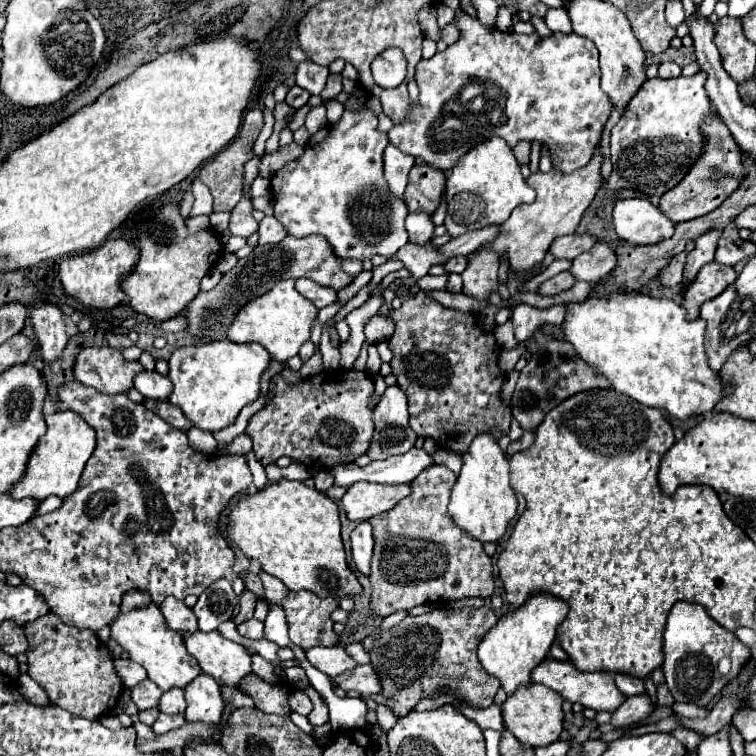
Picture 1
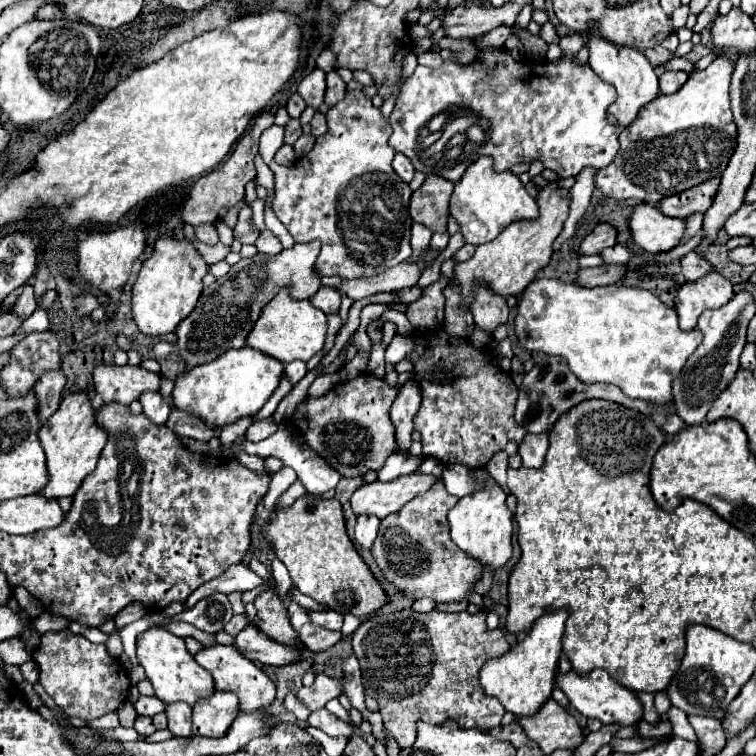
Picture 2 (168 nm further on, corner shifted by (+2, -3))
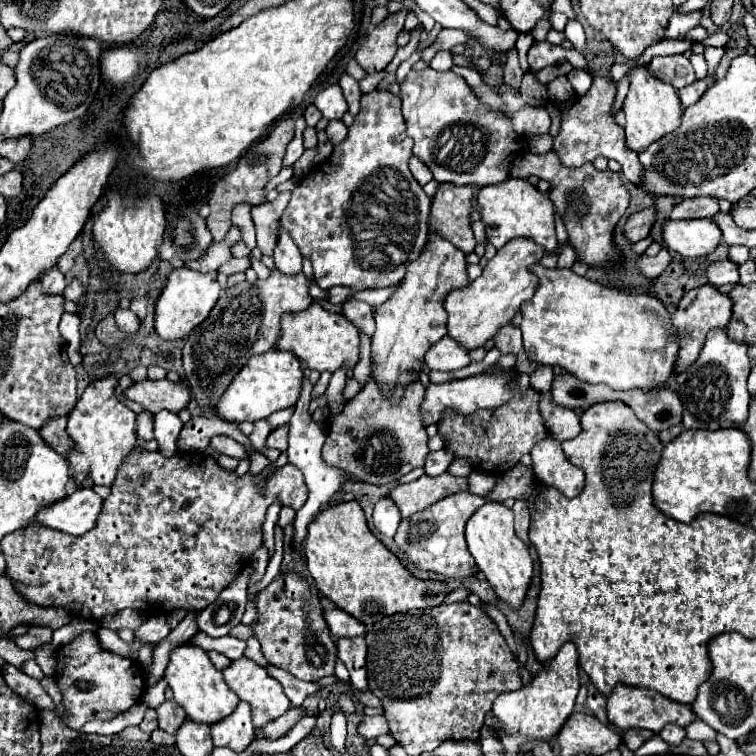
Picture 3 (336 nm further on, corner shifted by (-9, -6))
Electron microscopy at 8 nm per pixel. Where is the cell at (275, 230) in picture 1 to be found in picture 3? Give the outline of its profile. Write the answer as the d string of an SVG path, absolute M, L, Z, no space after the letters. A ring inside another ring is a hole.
M279 223L279 243L275 247L273 259L275 259L275 267L287 275L301 271L303 255L299 253L299 247L291 241L291 235L281 229L281 223Z

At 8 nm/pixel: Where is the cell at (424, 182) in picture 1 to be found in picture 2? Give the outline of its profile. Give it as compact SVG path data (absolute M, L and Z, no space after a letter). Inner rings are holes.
M428 176L420 190L410 198L410 216L414 222L426 226L432 232L446 232L448 226L448 202L452 196L454 184L440 178Z

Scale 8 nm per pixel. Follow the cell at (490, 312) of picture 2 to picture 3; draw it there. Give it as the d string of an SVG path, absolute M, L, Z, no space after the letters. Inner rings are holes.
M507 323L499 329L499 335L493 337L495 341L495 347L501 349L501 353L519 353L519 349L523 347L521 343L521 333L519 333L519 327Z

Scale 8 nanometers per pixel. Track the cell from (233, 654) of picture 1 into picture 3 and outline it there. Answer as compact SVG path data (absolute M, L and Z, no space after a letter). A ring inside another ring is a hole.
M249 657L231 661L231 665L223 669L223 677L237 697L251 705L253 725L257 729L289 709L289 697L283 693L281 683Z

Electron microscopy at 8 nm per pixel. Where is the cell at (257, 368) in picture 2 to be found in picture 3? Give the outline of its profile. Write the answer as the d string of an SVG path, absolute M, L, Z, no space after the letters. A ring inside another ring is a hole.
M271 349L267 353L253 355L247 361L247 365L233 377L227 393L219 397L215 405L215 415L231 423L243 423L243 421L255 423L259 419L267 419L271 413L295 405L301 389L301 379L303 369L293 353Z

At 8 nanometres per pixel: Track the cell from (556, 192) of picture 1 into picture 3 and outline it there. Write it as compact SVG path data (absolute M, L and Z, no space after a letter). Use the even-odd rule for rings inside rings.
M517 237L503 245L497 255L483 267L481 277L463 289L453 289L445 297L447 335L459 341L467 351L483 347L485 341L499 331L499 327L513 319L513 315L519 311L519 305L533 297L539 279L531 273L529 267L539 263L545 255L549 253L543 247L537 247L529 237Z

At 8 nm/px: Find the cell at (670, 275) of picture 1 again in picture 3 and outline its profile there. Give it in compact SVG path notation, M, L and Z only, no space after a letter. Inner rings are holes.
M729 259L709 263L705 273L707 273L709 283L715 285L715 287L721 287L721 285L727 285L727 283L737 283L739 281L737 265L733 261L729 261Z

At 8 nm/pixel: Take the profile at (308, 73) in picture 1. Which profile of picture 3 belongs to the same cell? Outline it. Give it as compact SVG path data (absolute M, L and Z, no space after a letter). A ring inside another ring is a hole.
M331 83L331 85L323 87L315 97L315 107L329 121L331 119L341 119L343 113L347 111L347 103L345 103L345 97L341 93L341 87L337 83Z

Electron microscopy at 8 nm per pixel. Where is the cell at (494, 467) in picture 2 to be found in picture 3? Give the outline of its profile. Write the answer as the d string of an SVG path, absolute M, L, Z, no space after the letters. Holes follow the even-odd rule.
M517 499L512 507L514 513L514 529L516 535L527 545L531 545L529 539L529 527L531 522L530 512L527 502Z

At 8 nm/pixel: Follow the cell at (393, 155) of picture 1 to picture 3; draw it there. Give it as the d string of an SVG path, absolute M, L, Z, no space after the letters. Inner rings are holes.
M411 157L409 159L409 169L411 169L411 173L413 173L413 177L417 179L419 185L425 185L425 183L429 183L433 179L429 167L423 161L419 161L417 157Z

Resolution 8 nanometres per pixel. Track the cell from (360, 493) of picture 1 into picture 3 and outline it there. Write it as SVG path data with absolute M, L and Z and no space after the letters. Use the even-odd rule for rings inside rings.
M449 473L429 477L421 475L417 481L411 481L407 485L397 485L391 489L385 497L391 497L395 501L401 517L409 517L427 505L439 501L445 495L467 491L467 477L453 477Z

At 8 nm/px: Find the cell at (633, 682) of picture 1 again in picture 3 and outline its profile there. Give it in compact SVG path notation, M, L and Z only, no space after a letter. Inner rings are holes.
M667 725L667 727L663 727L659 737L667 743L679 743L681 737L685 737L685 729L679 729L679 725Z

